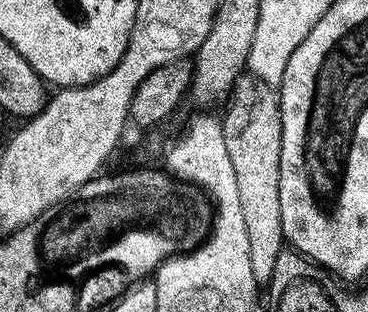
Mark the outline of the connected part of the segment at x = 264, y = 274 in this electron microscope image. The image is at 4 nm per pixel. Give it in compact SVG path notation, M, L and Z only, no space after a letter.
M242 74L235 82L224 108L225 116L220 117L220 122L228 157L235 168L243 222L247 226L247 242L251 242L251 274L255 274L259 282L268 282L273 279L275 262L283 250L279 206L281 102L274 87L265 84L258 76Z

